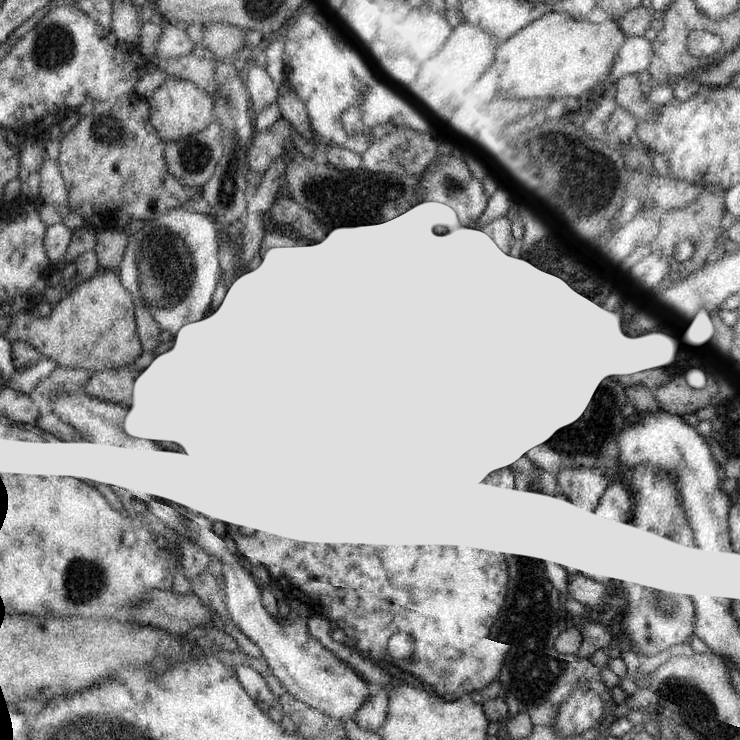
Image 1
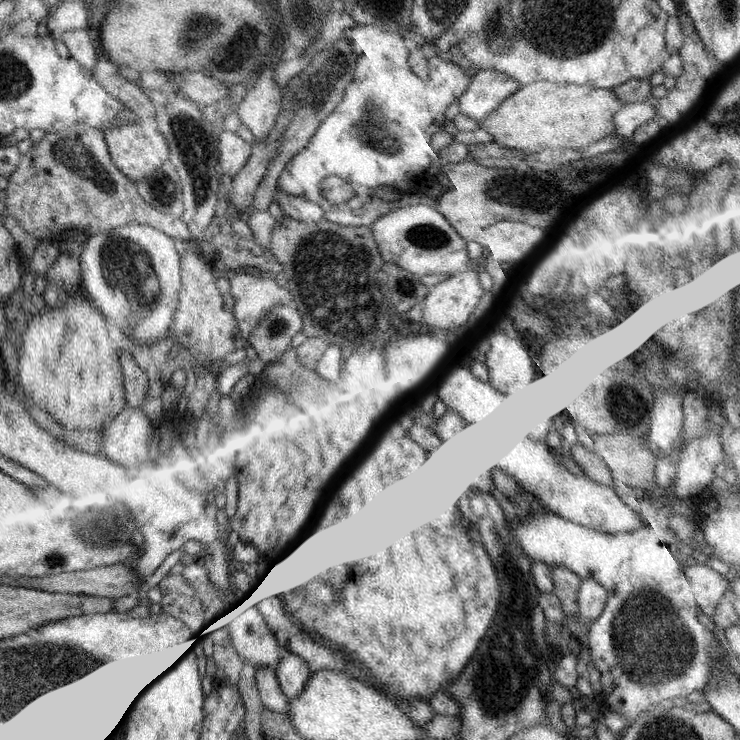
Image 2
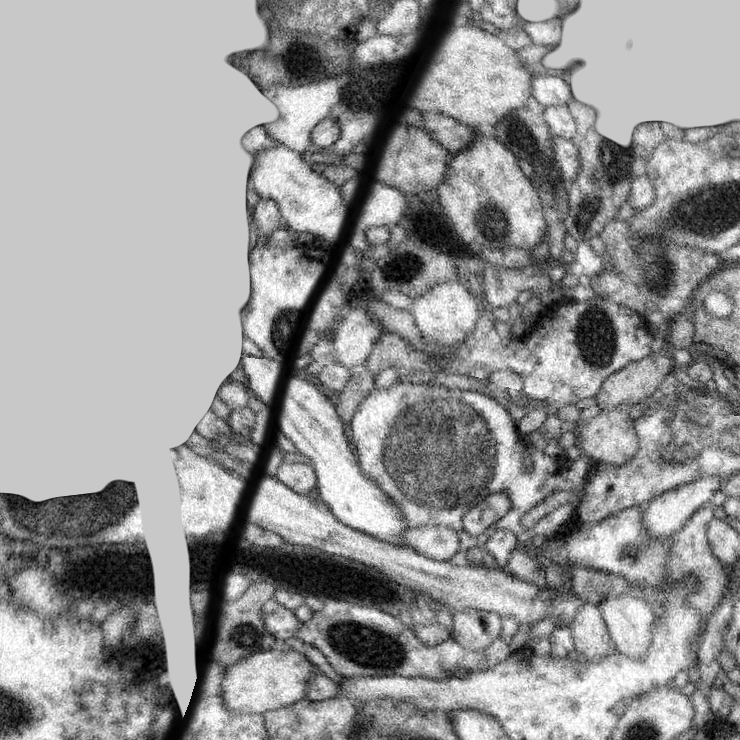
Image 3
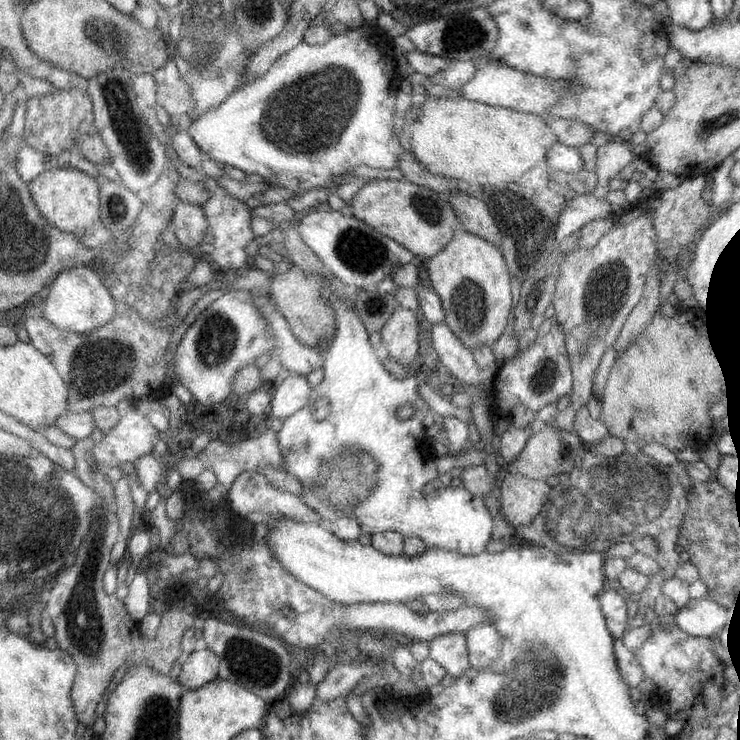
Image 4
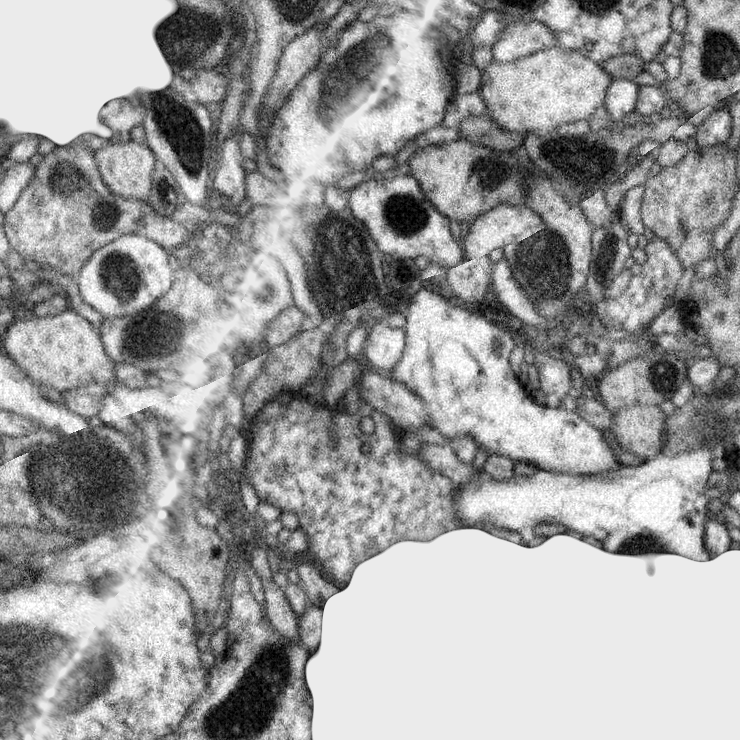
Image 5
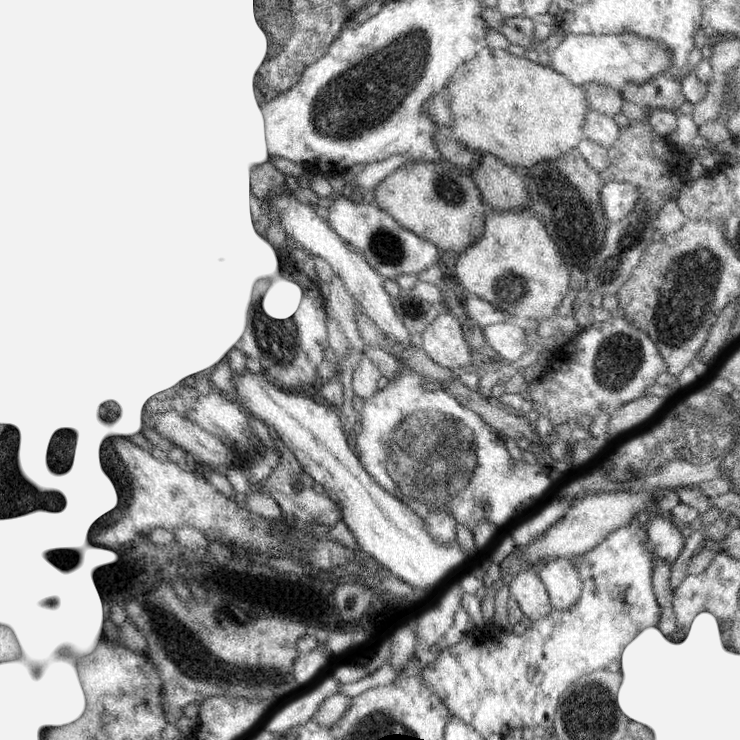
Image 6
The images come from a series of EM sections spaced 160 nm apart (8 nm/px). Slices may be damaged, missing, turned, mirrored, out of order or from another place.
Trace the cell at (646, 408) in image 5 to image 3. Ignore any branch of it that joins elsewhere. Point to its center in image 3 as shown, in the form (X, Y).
(607, 436)

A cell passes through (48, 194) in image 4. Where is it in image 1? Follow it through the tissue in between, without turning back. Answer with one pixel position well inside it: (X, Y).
(178, 110)

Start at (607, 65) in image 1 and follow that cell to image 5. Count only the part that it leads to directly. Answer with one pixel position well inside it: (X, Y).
(560, 86)

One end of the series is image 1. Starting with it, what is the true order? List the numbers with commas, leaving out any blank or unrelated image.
1, 2, 5, 4, 6, 3

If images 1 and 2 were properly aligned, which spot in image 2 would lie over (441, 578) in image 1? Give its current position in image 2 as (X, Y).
(417, 572)

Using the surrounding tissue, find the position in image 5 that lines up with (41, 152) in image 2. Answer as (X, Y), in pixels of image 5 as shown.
(41, 169)

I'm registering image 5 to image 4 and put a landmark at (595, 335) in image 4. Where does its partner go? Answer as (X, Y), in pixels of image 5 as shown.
(694, 256)

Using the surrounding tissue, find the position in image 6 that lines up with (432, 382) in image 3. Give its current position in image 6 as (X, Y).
(416, 396)

